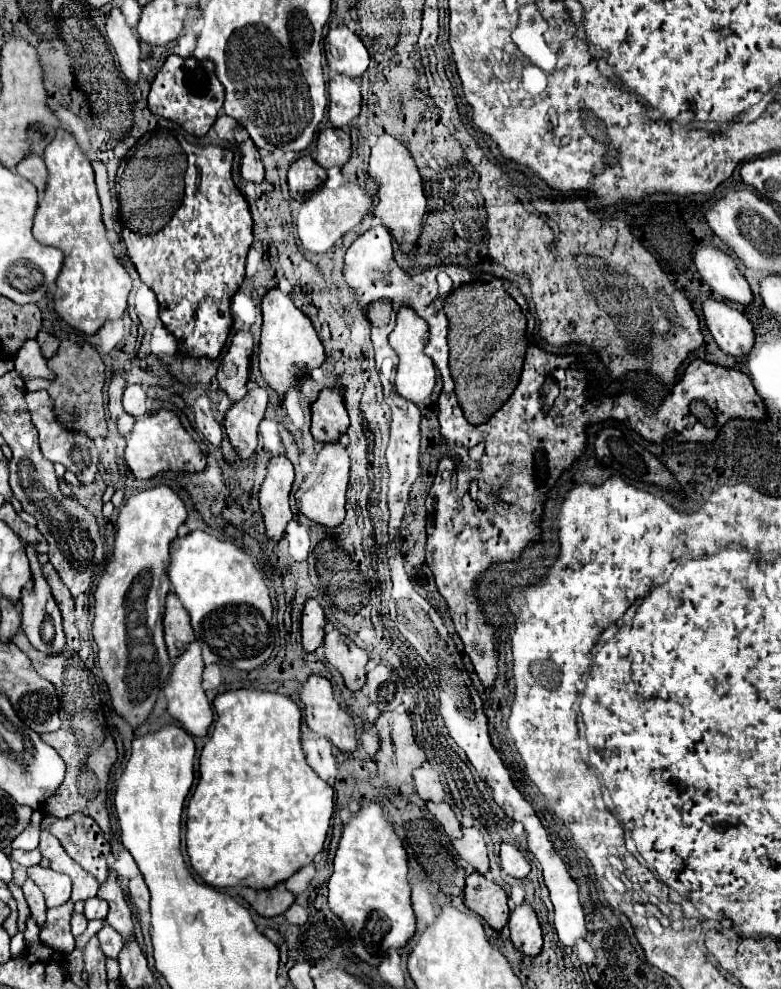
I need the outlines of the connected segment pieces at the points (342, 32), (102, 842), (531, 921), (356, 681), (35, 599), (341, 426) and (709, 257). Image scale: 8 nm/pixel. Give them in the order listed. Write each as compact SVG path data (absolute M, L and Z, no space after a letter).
M339 25L333 27L325 39L327 43L327 65L329 69L347 75L351 79L361 77L369 67L369 53L359 39L357 33L353 33L349 27Z
M75 813L65 819L55 819L47 815L41 821L41 829L53 833L67 849L71 859L79 861L79 865L95 875L99 883L107 879L107 857L111 845L89 815Z
M527 903L515 907L515 911L509 915L507 925L511 929L511 941L519 953L529 957L535 957L541 953L543 935L539 929L537 915Z
M337 629L325 635L325 659L337 667L349 691L359 691L365 685L365 665L369 661L367 653L349 641Z
M25 545L25 547L27 547L31 567L33 567L35 591L23 591L23 595L21 595L21 617L23 617L21 629L25 631L29 643L37 651L43 651L45 655L59 655L65 649L65 635L63 635L63 629L61 629L61 611L59 611L59 607L57 607L57 603L51 595L51 589L47 587L47 581L41 575L41 565L37 561L37 551L33 549L33 545Z
M339 389L321 391L319 399L311 405L311 413L313 413L311 433L313 433L315 441L337 443L339 437L349 427L347 409L345 409Z
M701 245L695 251L695 267L713 293L719 293L725 301L751 305L753 293L731 255L715 245Z

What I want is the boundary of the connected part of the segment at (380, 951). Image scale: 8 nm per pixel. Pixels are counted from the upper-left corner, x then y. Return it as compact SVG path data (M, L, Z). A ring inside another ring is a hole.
M369 803L351 817L343 829L339 849L333 861L333 875L327 883L329 887L329 909L343 921L351 935L351 951L371 967L379 967L381 959L391 949L401 949L415 935L415 915L411 909L411 887L407 883L407 853L401 839L395 835L391 823L385 819L381 805Z

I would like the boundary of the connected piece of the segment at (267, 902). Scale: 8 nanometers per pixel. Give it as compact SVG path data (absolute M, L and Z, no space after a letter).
M279 883L273 889L267 891L255 891L249 887L241 887L239 895L261 915L261 917L275 917L289 909L289 905L295 901L295 897L285 889L283 883Z

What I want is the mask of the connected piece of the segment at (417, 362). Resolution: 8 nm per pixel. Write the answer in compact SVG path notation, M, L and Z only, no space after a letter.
M399 307L397 325L395 325L393 333L389 335L389 343L399 355L399 369L397 369L397 381L395 381L399 395L413 403L427 401L433 393L435 375L437 375L433 359L423 353L425 343L427 343L427 323L411 307Z

